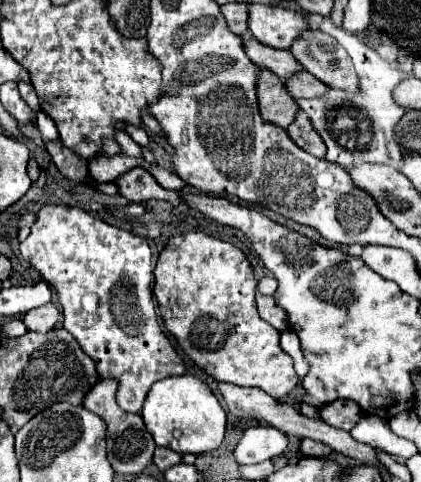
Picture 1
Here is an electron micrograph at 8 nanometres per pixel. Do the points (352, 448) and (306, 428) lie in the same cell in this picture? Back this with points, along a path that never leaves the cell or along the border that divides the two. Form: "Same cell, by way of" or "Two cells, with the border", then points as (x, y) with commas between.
Same cell, by way of (328, 436)

